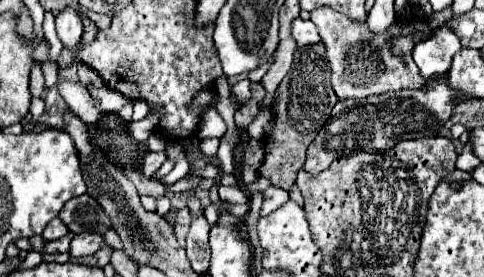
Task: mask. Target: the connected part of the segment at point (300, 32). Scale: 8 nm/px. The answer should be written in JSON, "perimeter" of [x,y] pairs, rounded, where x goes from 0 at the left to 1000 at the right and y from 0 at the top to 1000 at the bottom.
{"perimeter":[[[626,65],[605,72],[605,137],[610,137],[614,166],[634,166],[634,159],[663,152],[655,94],[643,72],[626,72]]]}

